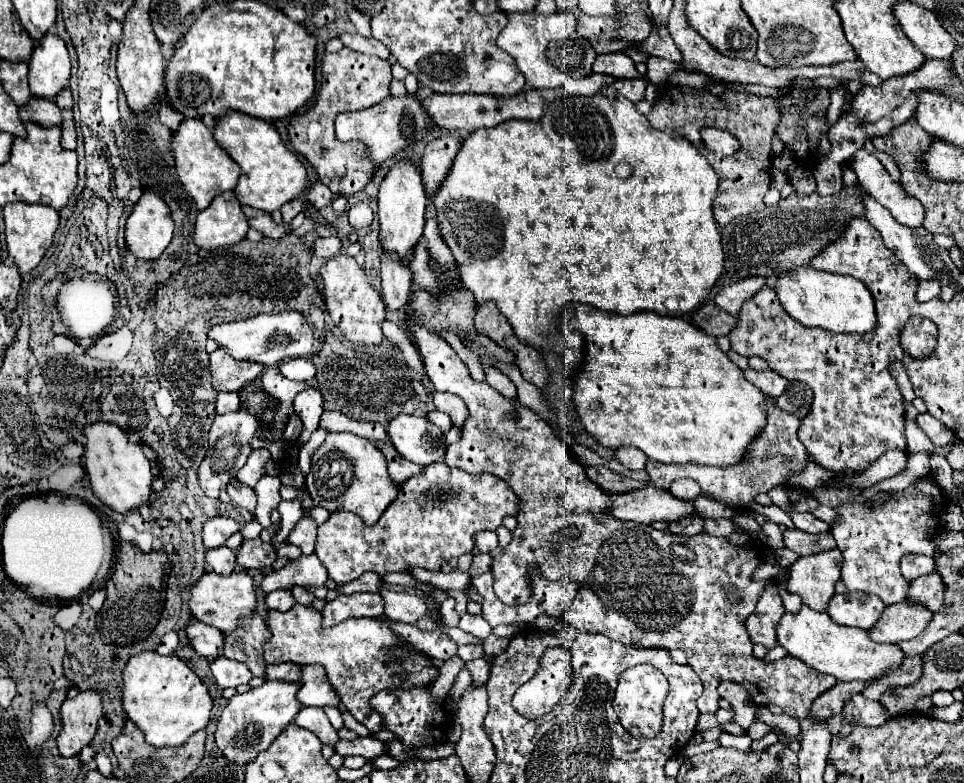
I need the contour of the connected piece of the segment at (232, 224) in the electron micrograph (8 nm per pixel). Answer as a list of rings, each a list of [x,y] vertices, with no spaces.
[[[228,190],[216,196],[206,210],[198,212],[194,242],[200,248],[232,246],[246,238],[248,228],[248,220],[236,194]]]

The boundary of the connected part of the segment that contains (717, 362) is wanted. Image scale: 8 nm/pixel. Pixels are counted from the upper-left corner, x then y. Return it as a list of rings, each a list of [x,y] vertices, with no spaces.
[[[570,304],[562,316],[566,328],[578,330],[586,342],[586,362],[576,372],[574,402],[582,424],[606,448],[640,448],[658,462],[698,462],[712,466],[740,464],[748,446],[766,426],[766,396],[744,378],[744,372],[720,350],[716,338],[706,336],[684,316],[634,312],[622,316],[590,304]]]

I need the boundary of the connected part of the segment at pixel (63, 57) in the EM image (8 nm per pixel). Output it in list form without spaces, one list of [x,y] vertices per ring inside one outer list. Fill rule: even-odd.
[[[48,34],[40,44],[36,44],[32,58],[28,62],[28,82],[36,98],[54,100],[70,82],[70,54],[66,44]]]

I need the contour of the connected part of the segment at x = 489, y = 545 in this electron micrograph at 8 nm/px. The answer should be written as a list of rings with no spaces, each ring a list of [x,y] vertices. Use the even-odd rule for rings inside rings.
[[[478,532],[476,534],[476,548],[480,552],[492,552],[498,546],[498,534],[496,532]]]

